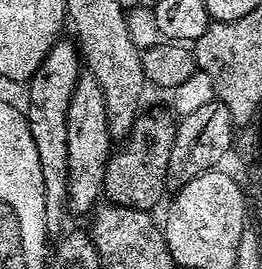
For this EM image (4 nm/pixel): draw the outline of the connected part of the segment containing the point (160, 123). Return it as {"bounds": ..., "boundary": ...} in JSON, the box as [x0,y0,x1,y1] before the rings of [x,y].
{"bounds":[103,109,176,210],"boundary":[[[151,109],[140,112],[133,123],[131,133],[107,159],[103,197],[110,204],[134,209],[154,210],[154,205],[168,192],[166,172],[169,153],[172,150],[176,118],[166,109]]]}

